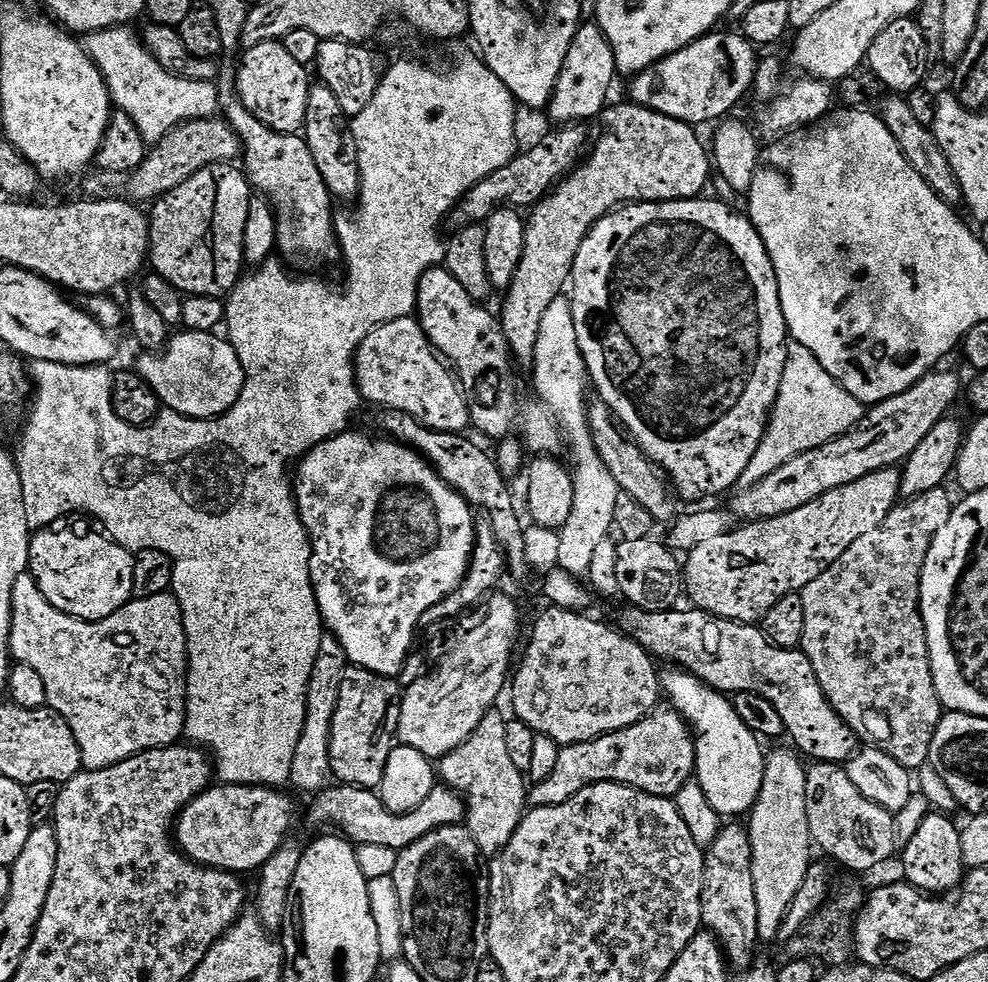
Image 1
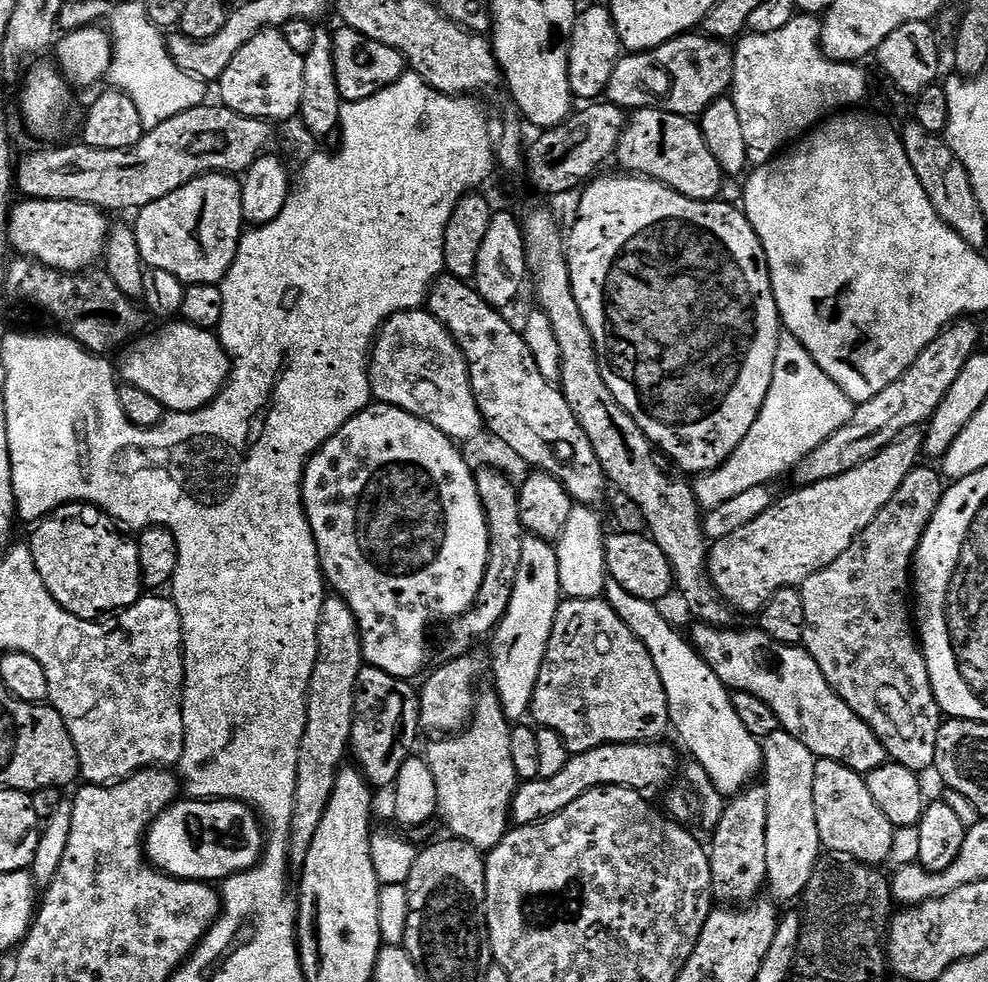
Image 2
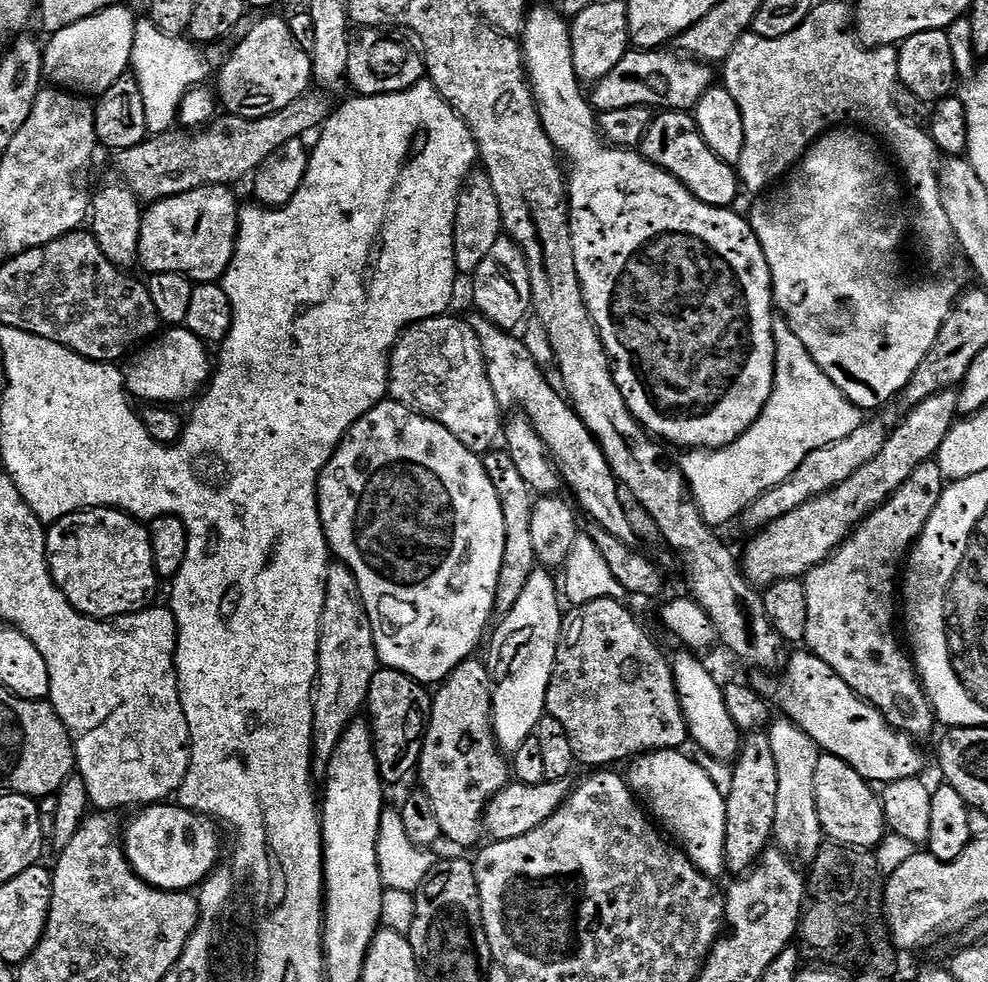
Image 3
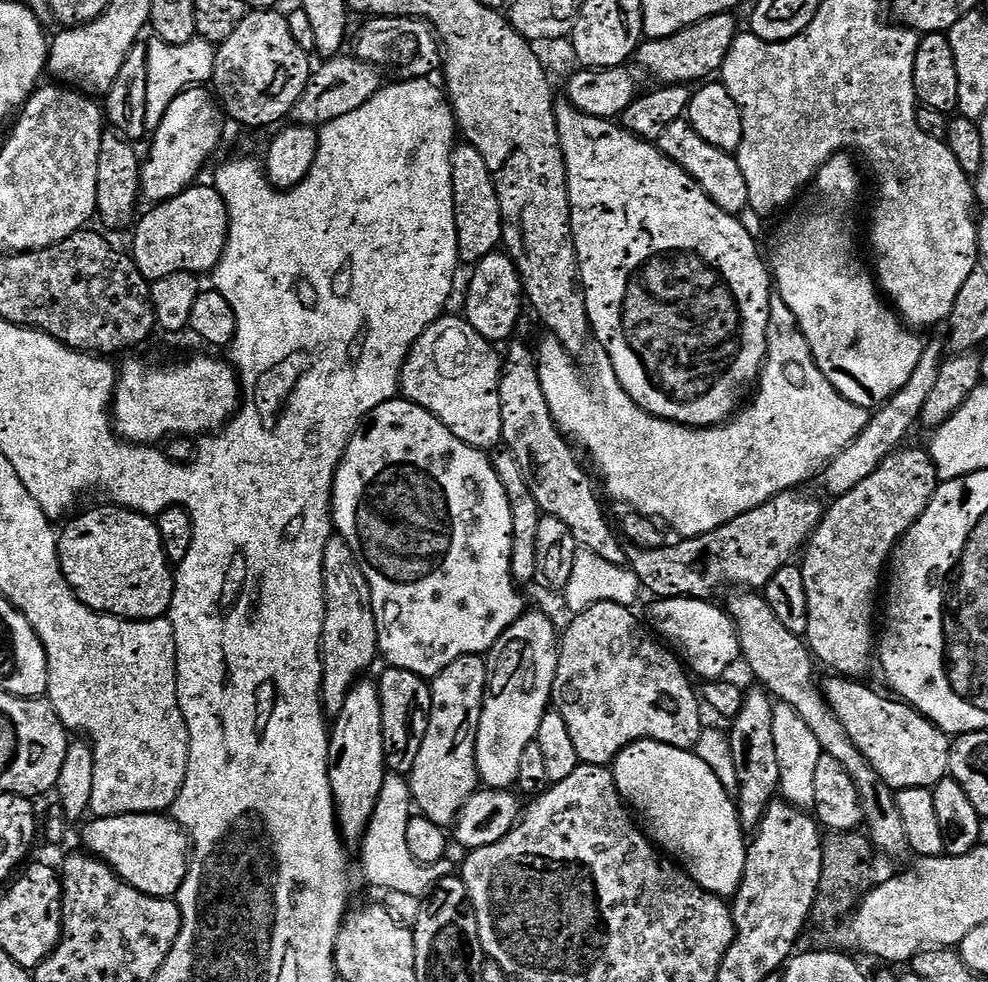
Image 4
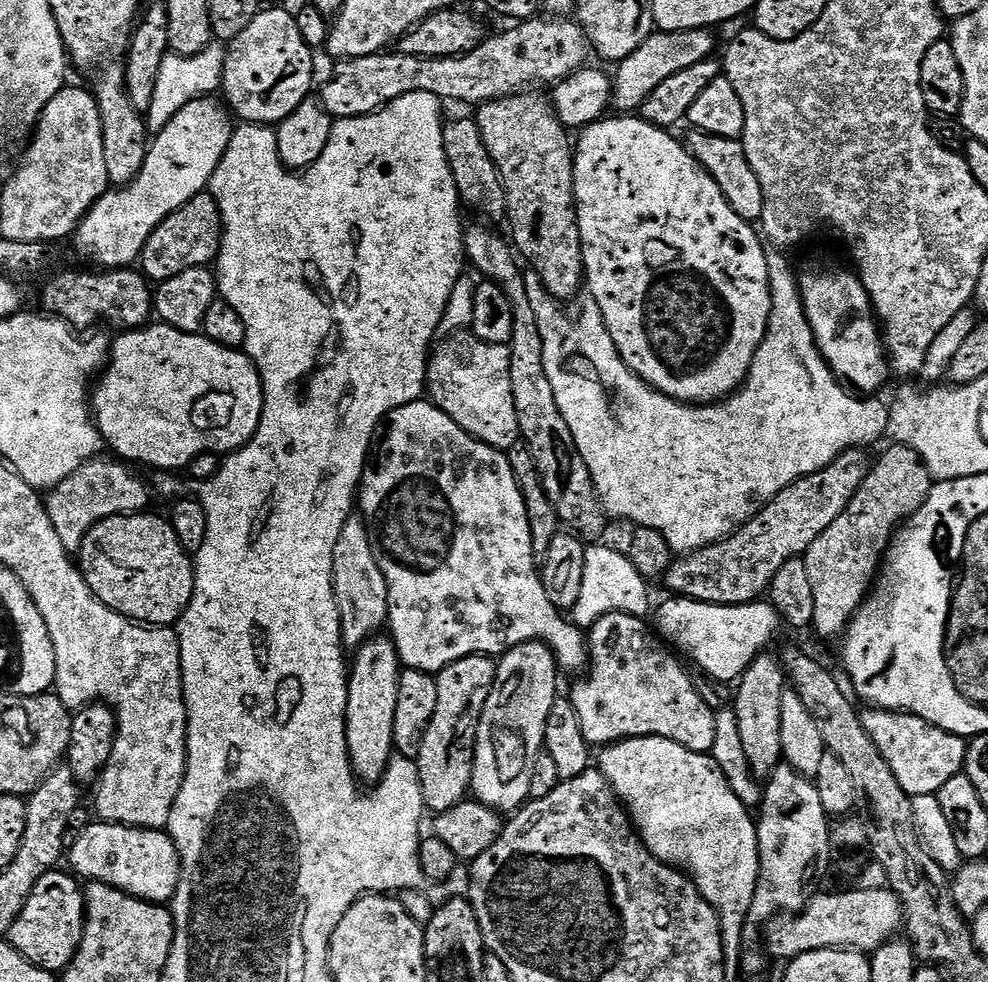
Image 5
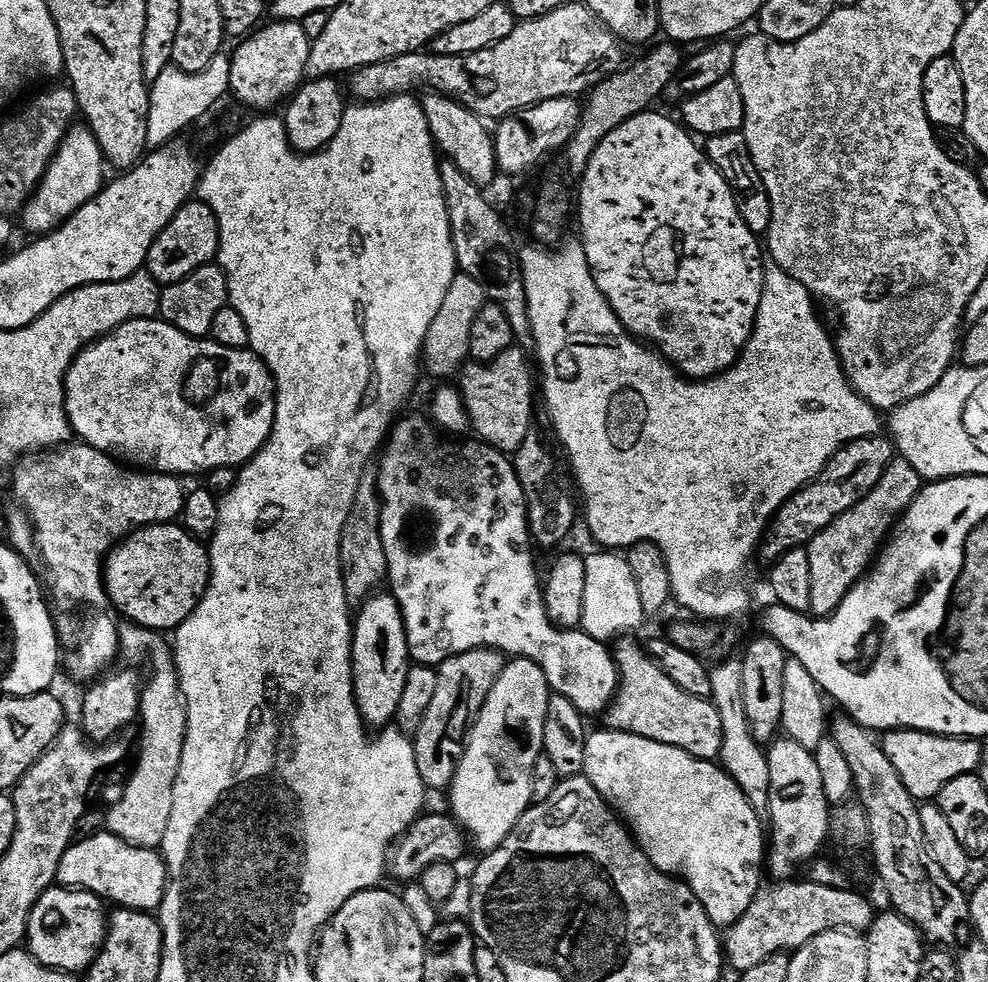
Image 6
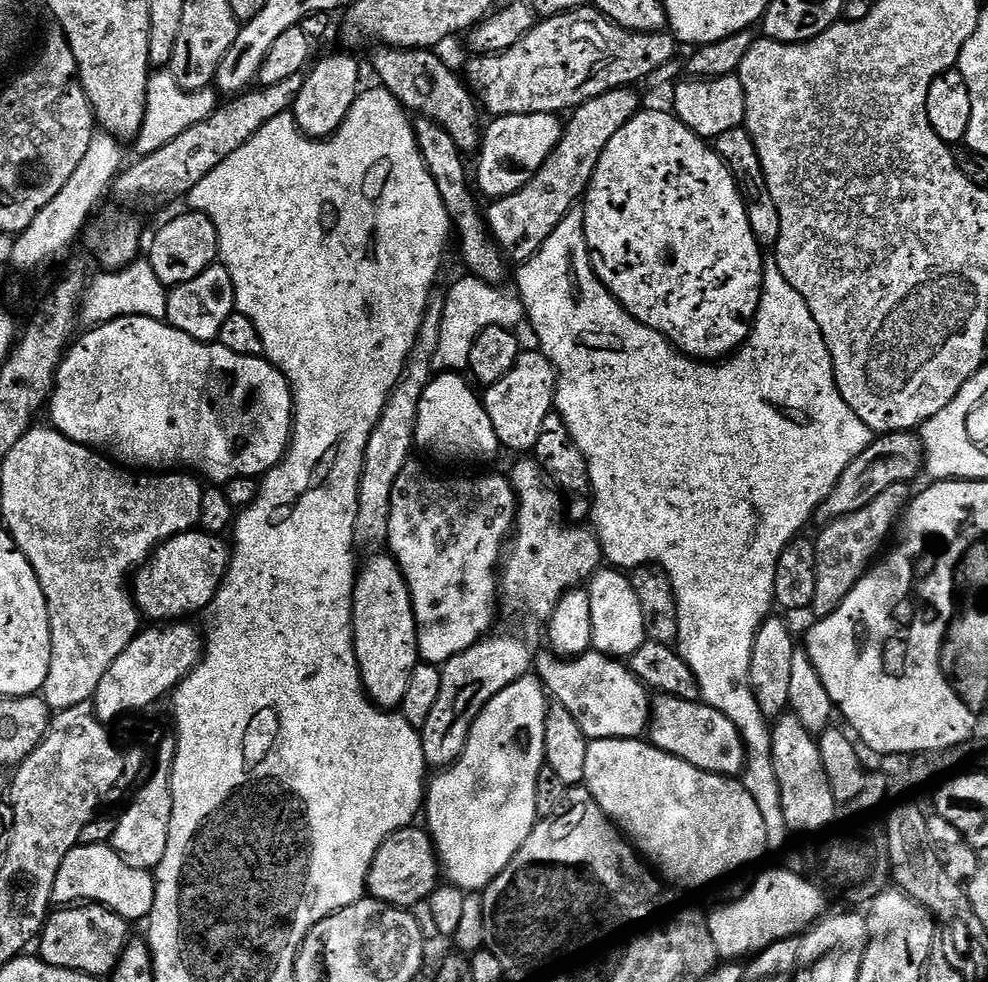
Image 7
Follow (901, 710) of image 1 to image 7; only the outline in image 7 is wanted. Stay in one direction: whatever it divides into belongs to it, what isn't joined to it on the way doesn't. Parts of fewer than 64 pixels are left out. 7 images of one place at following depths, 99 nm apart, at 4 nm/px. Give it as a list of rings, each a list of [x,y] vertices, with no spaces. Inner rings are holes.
[[[904,482],[883,485],[871,499],[861,503],[854,511],[829,519],[827,521],[829,524],[817,536],[814,536],[816,581],[811,607],[817,608],[817,613],[827,614],[836,608],[844,600],[849,589],[873,563],[874,557],[877,555],[875,552],[883,546],[888,531],[890,531],[890,536],[898,517],[905,511],[906,505],[909,503],[908,487],[909,485]]]

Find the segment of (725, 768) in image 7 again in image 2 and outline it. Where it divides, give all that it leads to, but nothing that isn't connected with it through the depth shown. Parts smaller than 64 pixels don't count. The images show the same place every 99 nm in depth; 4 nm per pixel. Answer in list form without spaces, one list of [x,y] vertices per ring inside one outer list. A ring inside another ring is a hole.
[[[603,598],[561,599],[550,642],[546,646],[546,658],[534,686],[530,716],[537,720],[535,723],[540,728],[557,732],[572,754],[589,752],[603,744],[656,742],[670,728],[666,690],[662,678],[658,678],[658,670],[654,670],[654,658],[650,658],[646,646],[630,634],[630,626],[618,618]]]

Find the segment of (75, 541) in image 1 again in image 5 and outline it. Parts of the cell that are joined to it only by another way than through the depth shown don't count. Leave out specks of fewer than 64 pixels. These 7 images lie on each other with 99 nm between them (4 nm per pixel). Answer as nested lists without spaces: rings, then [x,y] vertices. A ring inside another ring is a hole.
[[[129,514],[98,522],[86,534],[78,549],[78,567],[86,586],[110,610],[145,626],[172,626],[186,610],[194,590],[196,569],[193,557],[178,542],[171,523],[160,516]]]

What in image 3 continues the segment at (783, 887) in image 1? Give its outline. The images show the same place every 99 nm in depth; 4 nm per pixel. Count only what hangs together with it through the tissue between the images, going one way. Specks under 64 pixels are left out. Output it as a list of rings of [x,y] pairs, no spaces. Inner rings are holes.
[[[787,718],[773,719],[767,729],[774,763],[778,766],[778,810],[774,810],[775,843],[793,857],[810,862],[820,852],[826,837],[818,822],[818,802],[814,798],[814,770],[822,754],[816,743]]]

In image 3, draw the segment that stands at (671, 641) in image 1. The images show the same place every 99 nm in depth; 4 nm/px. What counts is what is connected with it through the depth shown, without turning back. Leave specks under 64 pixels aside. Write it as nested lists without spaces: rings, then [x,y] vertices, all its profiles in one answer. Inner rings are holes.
[[[807,650],[793,652],[796,653],[788,660],[788,673],[777,684],[768,677],[771,676],[768,674],[757,675],[760,677],[754,681],[754,684],[764,694],[769,694],[768,692],[776,688],[775,707],[780,707],[784,711],[781,713],[787,719],[794,721],[816,743],[821,753],[842,758],[850,767],[858,770],[863,780],[876,786],[893,784],[895,780],[911,780],[921,775],[920,771],[924,768],[924,756],[916,749],[917,741],[913,737],[888,724],[884,715],[880,713],[880,709],[866,702],[858,694],[854,694],[854,690],[850,690],[850,686],[846,686],[846,682],[842,682],[842,678],[838,678],[838,674],[834,674],[834,670],[826,666],[826,662],[822,662],[822,658],[818,658],[813,652]]]

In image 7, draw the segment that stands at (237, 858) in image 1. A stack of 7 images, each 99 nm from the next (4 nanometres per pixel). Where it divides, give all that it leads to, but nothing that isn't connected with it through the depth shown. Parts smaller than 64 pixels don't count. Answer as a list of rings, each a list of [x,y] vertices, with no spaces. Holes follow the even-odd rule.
[[[77,844],[66,854],[62,866],[58,866],[58,878],[54,878],[52,899],[57,905],[72,906],[77,902],[103,904],[129,922],[147,921],[152,915],[156,881],[147,868],[130,866],[108,844]]]

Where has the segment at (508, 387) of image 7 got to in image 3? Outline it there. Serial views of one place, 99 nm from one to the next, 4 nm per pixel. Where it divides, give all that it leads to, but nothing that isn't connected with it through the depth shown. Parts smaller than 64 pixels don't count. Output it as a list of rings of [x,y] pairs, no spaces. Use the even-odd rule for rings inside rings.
[[[452,315],[432,316],[429,320],[410,324],[404,329],[404,333],[396,340],[396,345],[392,347],[391,356],[388,357],[388,396],[398,404],[404,404],[407,408],[413,408],[421,416],[428,416],[434,422],[446,426],[446,430],[450,430],[450,434],[454,434],[454,438],[458,438],[458,442],[465,444],[471,452],[483,454],[495,445],[492,444],[495,440],[499,441],[501,439],[502,416],[500,420],[500,415],[502,415],[502,409],[494,398],[494,390],[490,386],[488,372],[484,368],[484,355],[480,350],[480,339],[476,337],[476,332],[467,319],[459,320],[458,317]]]

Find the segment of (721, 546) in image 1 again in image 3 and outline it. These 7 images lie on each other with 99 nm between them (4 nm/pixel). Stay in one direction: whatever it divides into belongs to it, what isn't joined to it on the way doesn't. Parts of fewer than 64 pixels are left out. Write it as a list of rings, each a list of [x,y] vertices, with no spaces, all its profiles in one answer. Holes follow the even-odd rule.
[[[952,390],[927,396],[909,411],[912,413],[897,428],[891,429],[880,453],[850,474],[850,478],[759,529],[744,556],[742,552],[745,578],[757,586],[767,586],[776,580],[795,580],[827,560],[864,517],[903,486],[917,466],[939,453],[946,434],[950,434],[952,425],[957,423],[957,404],[956,392]]]

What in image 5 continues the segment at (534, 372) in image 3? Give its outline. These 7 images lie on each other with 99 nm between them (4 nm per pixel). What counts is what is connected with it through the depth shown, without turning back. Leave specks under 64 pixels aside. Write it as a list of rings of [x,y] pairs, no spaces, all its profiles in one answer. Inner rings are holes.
[[[863,447],[848,448],[834,462],[819,468],[769,500],[726,539],[677,557],[664,577],[673,595],[707,604],[750,604],[767,593],[770,582],[786,562],[798,560],[808,547],[846,510],[852,496],[862,486],[870,467],[870,456]]]

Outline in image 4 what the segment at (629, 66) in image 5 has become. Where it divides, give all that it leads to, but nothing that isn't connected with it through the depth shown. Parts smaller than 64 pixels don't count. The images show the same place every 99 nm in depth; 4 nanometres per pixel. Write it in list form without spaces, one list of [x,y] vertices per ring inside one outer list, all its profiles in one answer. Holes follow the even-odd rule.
[[[732,12],[714,14],[688,28],[678,30],[666,38],[657,40],[645,39],[637,48],[635,63],[640,63],[650,75],[661,85],[683,84],[695,85],[715,77],[726,62],[726,54],[730,54],[730,46],[738,35],[735,15]]]

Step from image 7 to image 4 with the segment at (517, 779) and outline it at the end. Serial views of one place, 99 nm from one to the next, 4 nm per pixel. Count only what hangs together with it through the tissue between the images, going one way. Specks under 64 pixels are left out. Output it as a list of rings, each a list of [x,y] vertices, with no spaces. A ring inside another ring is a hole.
[[[532,610],[525,611],[523,616],[516,619],[500,635],[498,642],[492,648],[488,690],[484,697],[480,725],[476,731],[476,769],[480,772],[481,781],[487,787],[508,790],[516,784],[518,762],[522,762],[522,754],[526,751],[526,746],[534,743],[538,726],[542,726],[542,718],[545,712],[549,711],[559,657],[558,628],[556,632],[550,617]]]

